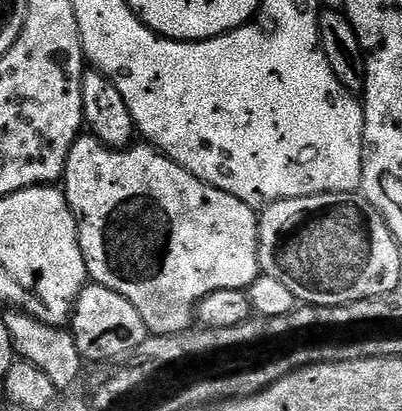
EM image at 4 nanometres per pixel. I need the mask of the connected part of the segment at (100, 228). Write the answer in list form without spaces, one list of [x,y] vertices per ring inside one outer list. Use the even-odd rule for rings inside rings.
[[[92,135],[78,137],[77,142],[74,143],[67,155],[63,192],[75,215],[77,234],[83,251],[88,280],[94,285],[111,287],[111,291],[119,291],[119,295],[123,295],[123,299],[127,299],[131,303],[131,307],[135,307],[135,311],[139,311],[146,330],[158,338],[169,339],[172,333],[181,333],[189,324],[192,326],[195,321],[197,305],[207,295],[228,289],[248,290],[254,279],[261,273],[259,227],[257,226],[258,210],[252,205],[235,199],[235,195],[227,195],[227,191],[219,191],[215,187],[195,179],[195,175],[191,175],[191,171],[183,171],[183,167],[179,167],[179,163],[175,163],[170,157],[157,152],[148,143],[134,143],[128,149],[106,149]]]

